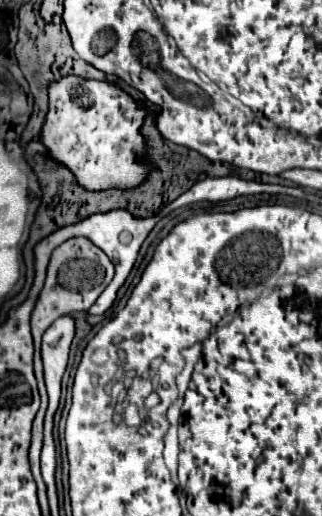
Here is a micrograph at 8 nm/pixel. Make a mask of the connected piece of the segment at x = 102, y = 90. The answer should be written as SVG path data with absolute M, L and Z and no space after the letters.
M64 77L48 87L50 93L50 111L46 115L46 125L42 129L42 139L52 157L66 165L74 175L78 185L98 191L110 187L136 187L140 181L148 177L148 165L144 159L144 137L140 135L140 125L144 121L146 111L134 103L130 95L122 89L102 83L90 81L82 77Z

